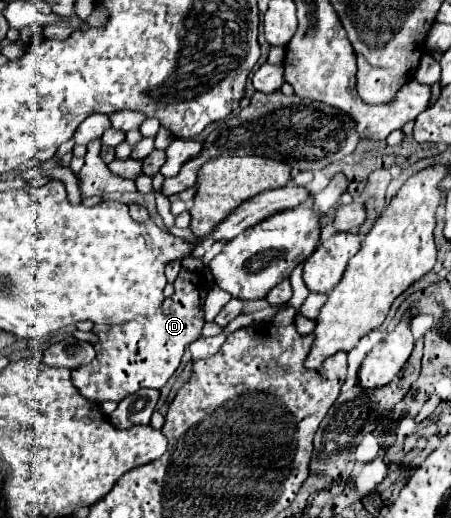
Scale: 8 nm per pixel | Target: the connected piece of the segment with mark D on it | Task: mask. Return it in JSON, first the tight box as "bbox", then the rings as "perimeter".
{"bbox":[73,268,207,402],"perimeter":[[[181,268],[175,280],[175,294],[165,298],[153,318],[135,318],[135,322],[125,322],[119,326],[93,326],[99,336],[95,344],[97,356],[91,364],[81,366],[73,372],[75,388],[93,402],[121,402],[125,396],[137,392],[139,388],[163,388],[167,380],[175,374],[185,346],[201,336],[203,320],[203,300],[207,294],[207,284],[201,274]]]}

